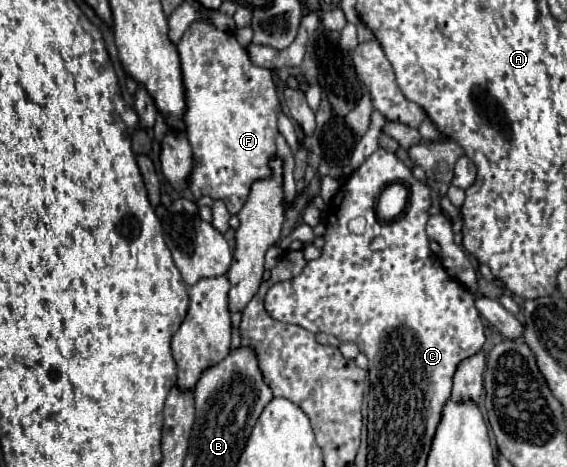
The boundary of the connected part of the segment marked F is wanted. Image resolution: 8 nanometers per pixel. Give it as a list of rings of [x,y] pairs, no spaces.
[[[196,21],[192,23],[178,43],[182,59],[182,75],[186,87],[186,113],[184,133],[192,145],[194,169],[190,175],[190,191],[194,197],[208,195],[226,203],[230,215],[236,215],[248,199],[252,183],[272,175],[270,159],[276,157],[276,113],[278,91],[272,81],[272,71],[252,65],[246,49],[228,31],[218,31],[214,25]]]

